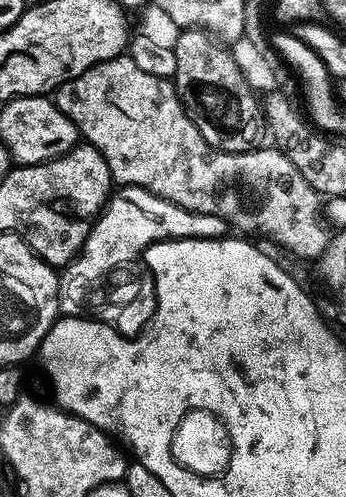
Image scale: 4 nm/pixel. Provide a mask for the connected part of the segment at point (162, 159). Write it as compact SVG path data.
M122 53L115 59L108 59L102 63L96 63L91 69L87 69L87 73L83 73L79 77L75 77L71 81L67 81L62 87L57 88L55 92L55 102L60 111L77 126L78 136L84 142L89 143L95 149L99 149L99 153L103 157L103 161L107 161L110 173L113 174L113 182L117 185L127 187L142 187L151 193L155 193L159 197L163 197L167 201L171 201L175 205L179 205L188 211L195 213L207 213L211 217L219 217L224 223L229 224L230 228L239 230L241 233L249 233L245 231L254 231L257 235L269 235L269 239L273 243L278 243L285 251L290 251L297 259L310 259L316 261L326 249L329 240L326 224L323 222L322 216L322 196L317 194L311 184L303 177L303 173L299 173L299 169L295 169L295 165L291 165L291 161L287 161L287 157L282 151L278 151L276 146L264 145L258 146L252 151L217 151L211 145L207 145L207 141L203 141L203 133L199 133L199 129L195 129L195 125L191 121L191 117L187 117L185 106L181 103L181 98L177 95L176 86L168 78L152 76L146 70L139 69L135 65L135 61L129 59L128 54Z

